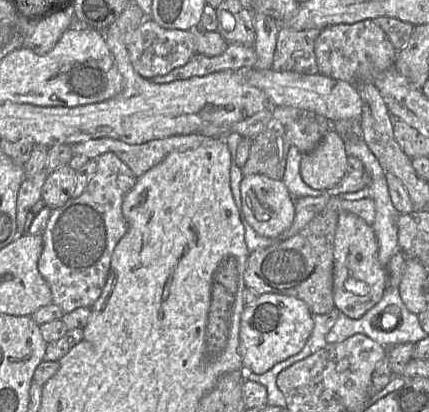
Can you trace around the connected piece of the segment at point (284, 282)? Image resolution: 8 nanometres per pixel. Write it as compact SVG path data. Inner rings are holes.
M324 208L299 232L274 244L250 252L244 282L258 295L278 294L304 301L312 314L326 314L334 307L334 240L338 213Z

